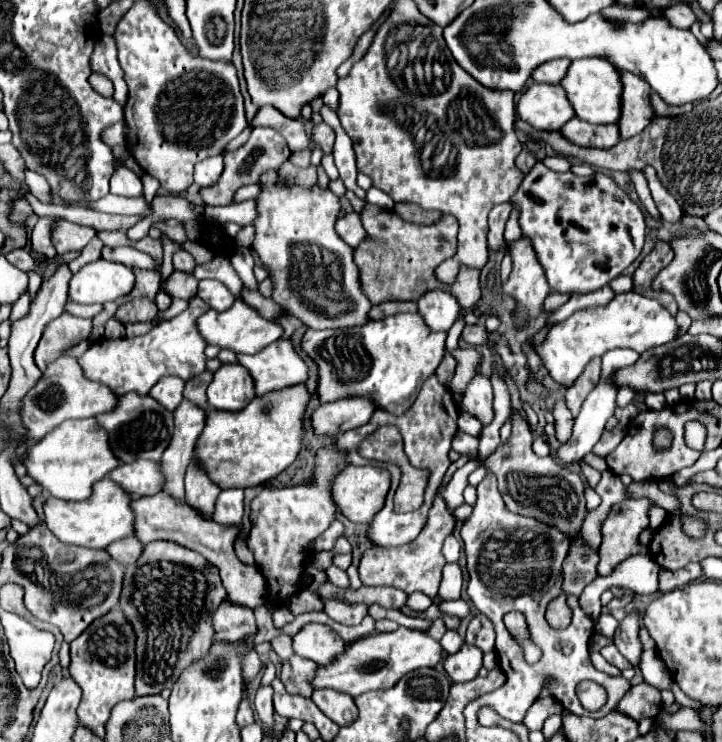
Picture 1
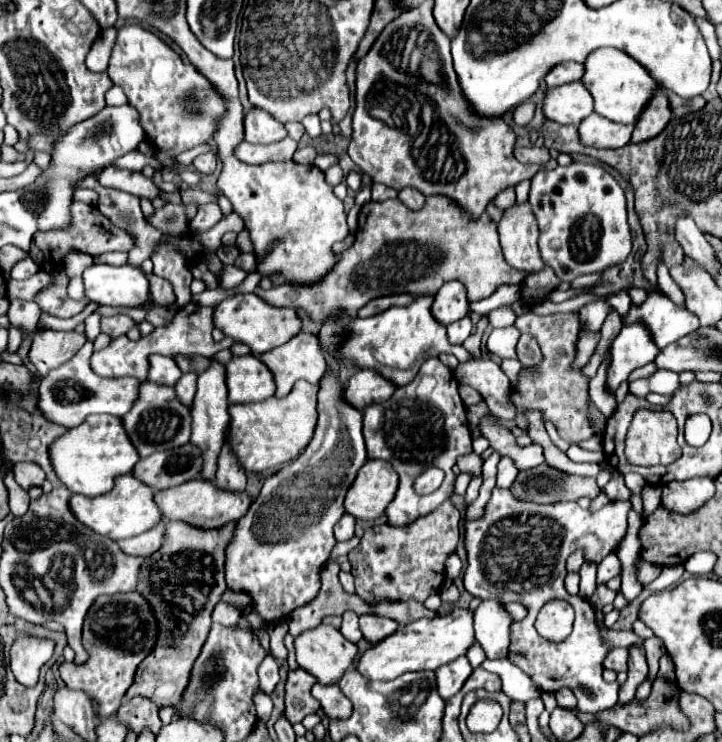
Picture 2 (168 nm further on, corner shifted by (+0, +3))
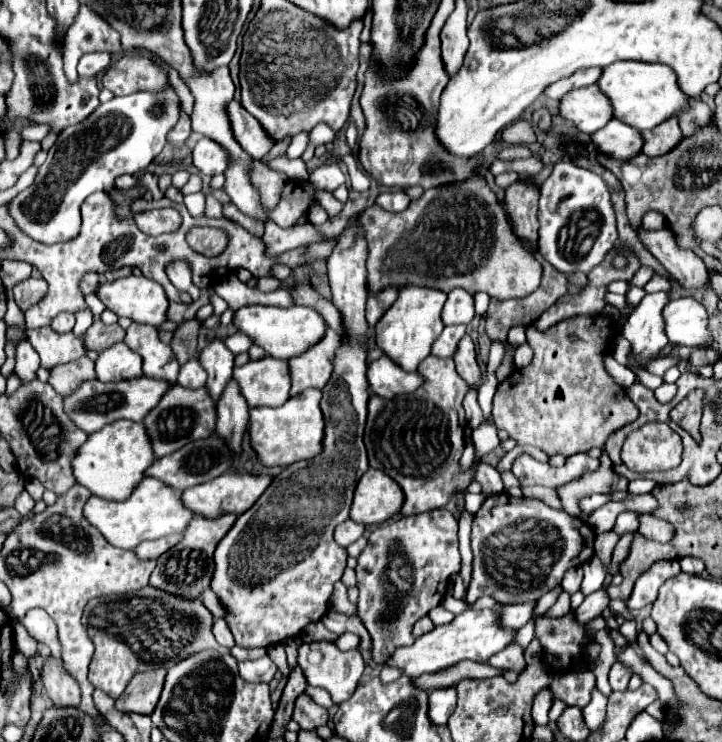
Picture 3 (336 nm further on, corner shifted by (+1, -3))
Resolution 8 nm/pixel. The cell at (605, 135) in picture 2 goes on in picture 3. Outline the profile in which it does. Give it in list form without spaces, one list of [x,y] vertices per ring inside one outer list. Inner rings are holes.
[[[610,119],[606,127],[592,133],[592,141],[598,151],[616,159],[632,159],[642,149],[640,131],[626,127],[626,123],[618,123],[618,119]]]

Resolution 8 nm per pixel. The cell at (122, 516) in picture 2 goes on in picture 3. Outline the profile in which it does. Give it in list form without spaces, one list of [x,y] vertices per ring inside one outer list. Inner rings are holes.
[[[144,479],[134,487],[134,493],[126,501],[106,501],[98,497],[90,497],[84,505],[84,517],[88,519],[90,525],[100,529],[100,533],[120,549],[134,549],[138,543],[148,541],[148,539],[160,539],[166,535],[182,533],[186,529],[186,523],[194,517],[190,509],[186,509],[180,503],[180,493],[164,487],[158,479]]]

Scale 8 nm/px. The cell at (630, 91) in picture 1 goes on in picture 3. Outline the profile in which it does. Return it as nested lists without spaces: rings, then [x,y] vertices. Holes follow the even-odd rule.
[[[668,117],[658,127],[654,127],[650,133],[652,133],[652,139],[644,139],[644,145],[642,145],[642,153],[648,157],[664,155],[666,151],[670,151],[670,147],[674,147],[674,143],[678,143],[678,139],[684,138],[680,133],[676,117]]]

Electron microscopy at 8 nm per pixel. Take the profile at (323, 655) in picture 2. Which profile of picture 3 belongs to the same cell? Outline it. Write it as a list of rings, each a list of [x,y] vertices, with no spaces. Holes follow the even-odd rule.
[[[314,641],[314,643],[302,643],[298,647],[298,667],[304,671],[308,685],[326,689],[332,701],[340,705],[354,693],[354,687],[358,685],[364,671],[364,659],[358,649],[340,651],[332,641]]]

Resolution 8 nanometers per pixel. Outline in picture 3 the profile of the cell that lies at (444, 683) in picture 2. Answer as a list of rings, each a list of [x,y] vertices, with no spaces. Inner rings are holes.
[[[438,687],[430,691],[430,719],[436,725],[446,725],[456,703],[456,687]]]

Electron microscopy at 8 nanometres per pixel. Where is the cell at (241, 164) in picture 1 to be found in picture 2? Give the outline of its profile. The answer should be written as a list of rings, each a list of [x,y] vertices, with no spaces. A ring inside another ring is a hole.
[[[251,107],[245,115],[245,139],[249,143],[275,143],[287,137],[287,129],[275,117],[259,107]]]

